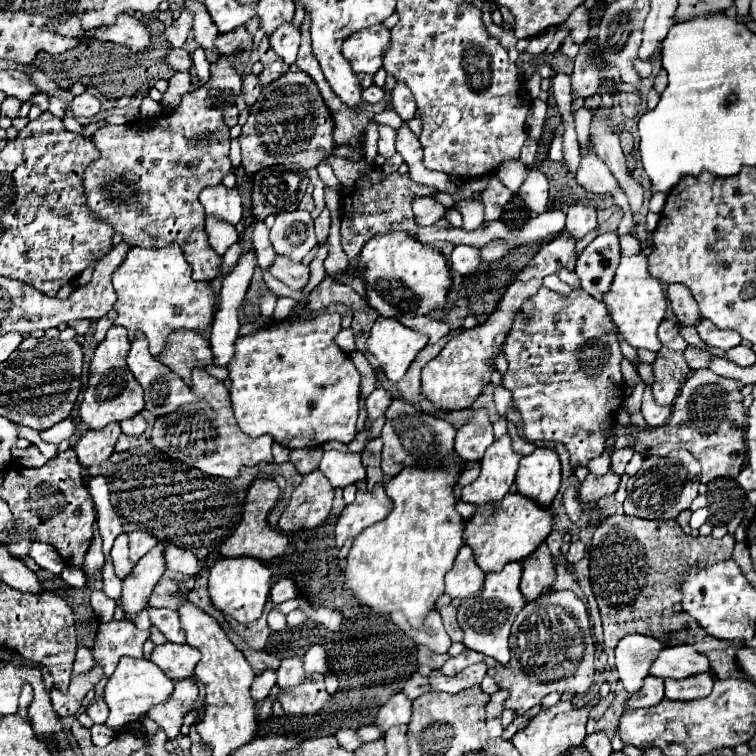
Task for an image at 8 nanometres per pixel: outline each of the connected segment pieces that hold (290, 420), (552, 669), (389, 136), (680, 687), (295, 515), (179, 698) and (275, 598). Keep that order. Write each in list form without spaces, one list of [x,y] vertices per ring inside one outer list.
[[[320,314],[316,318],[310,320],[282,320],[282,322],[272,322],[266,328],[260,328],[254,334],[248,336],[238,336],[236,340],[236,356],[232,358],[232,364],[228,366],[230,372],[230,380],[232,380],[232,388],[230,388],[230,396],[232,396],[232,408],[234,408],[234,416],[236,422],[240,426],[242,432],[246,432],[248,436],[256,438],[262,434],[270,434],[280,446],[286,446],[290,450],[294,448],[306,448],[306,446],[322,446],[328,440],[338,440],[348,444],[354,436],[356,436],[356,420],[358,420],[358,410],[360,410],[360,372],[356,370],[352,358],[348,354],[344,354],[336,344],[334,344],[334,334],[340,330],[340,314]]]
[[[554,590],[528,602],[512,624],[510,640],[512,658],[506,666],[496,660],[486,660],[488,676],[496,680],[498,688],[510,694],[508,700],[504,700],[504,708],[524,714],[550,692],[582,696],[594,684],[594,640],[590,620],[584,602],[572,590]]]
[[[380,126],[380,140],[378,140],[378,154],[384,158],[392,158],[396,154],[394,142],[396,142],[396,130],[390,126]]]
[[[702,672],[698,676],[688,676],[684,680],[664,680],[666,698],[670,700],[698,700],[712,692],[712,674]]]
[[[314,470],[306,474],[300,486],[292,492],[290,504],[280,516],[278,528],[282,532],[298,532],[304,528],[320,526],[332,508],[334,488],[328,484],[328,478]]]
[[[192,678],[174,680],[174,690],[166,702],[160,702],[148,710],[148,718],[154,720],[170,740],[180,734],[182,718],[194,710],[194,700],[198,698],[198,686]]]
[[[282,578],[278,580],[274,586],[272,586],[272,592],[270,592],[270,598],[274,604],[278,602],[284,602],[284,600],[290,600],[290,598],[296,598],[296,586],[292,584],[292,580],[288,578]]]

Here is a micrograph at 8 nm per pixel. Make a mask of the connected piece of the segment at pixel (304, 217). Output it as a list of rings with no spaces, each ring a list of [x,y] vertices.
[[[306,210],[280,212],[270,228],[270,242],[276,254],[300,262],[318,244],[310,214]]]

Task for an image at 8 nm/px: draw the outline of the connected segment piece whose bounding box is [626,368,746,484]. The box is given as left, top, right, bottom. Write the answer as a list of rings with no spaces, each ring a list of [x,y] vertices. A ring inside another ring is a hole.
[[[706,368],[696,370],[680,388],[680,394],[674,400],[672,416],[666,424],[646,430],[630,428],[626,434],[638,436],[638,448],[646,456],[664,456],[678,448],[688,450],[702,466],[702,484],[708,484],[716,478],[735,479],[738,476],[744,464],[744,420],[746,410],[742,406],[738,384]],[[696,388],[702,388],[702,392]]]

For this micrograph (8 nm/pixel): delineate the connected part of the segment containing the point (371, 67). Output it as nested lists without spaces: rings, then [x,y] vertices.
[[[374,24],[350,34],[344,40],[342,54],[350,60],[354,72],[376,74],[382,66],[382,52],[388,48],[390,30],[384,24]]]

